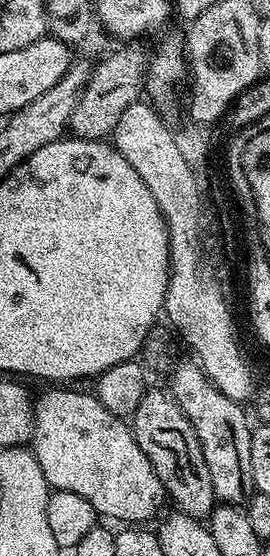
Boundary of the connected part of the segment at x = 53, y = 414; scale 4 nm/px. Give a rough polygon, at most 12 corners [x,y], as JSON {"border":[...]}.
{"border":[[95,392],[37,396],[31,453],[53,490],[148,523],[164,484]]}

